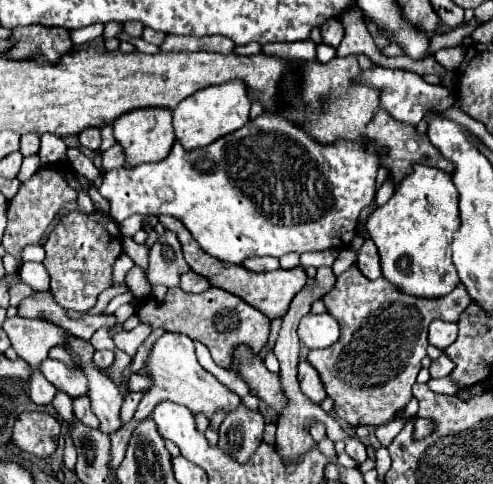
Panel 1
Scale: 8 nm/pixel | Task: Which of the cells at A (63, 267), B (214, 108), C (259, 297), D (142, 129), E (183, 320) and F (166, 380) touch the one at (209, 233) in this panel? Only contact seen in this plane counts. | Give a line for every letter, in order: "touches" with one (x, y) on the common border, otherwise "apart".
A: touches (113, 219)
B: touches (211, 142)
C: touches (196, 240)
D: touches (152, 161)
E: apart
F: apart

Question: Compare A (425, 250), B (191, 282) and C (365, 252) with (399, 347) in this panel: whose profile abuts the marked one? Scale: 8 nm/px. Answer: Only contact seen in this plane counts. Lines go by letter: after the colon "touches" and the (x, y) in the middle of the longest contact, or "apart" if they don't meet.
A: touches (418, 296)
B: apart
C: touches (366, 276)

